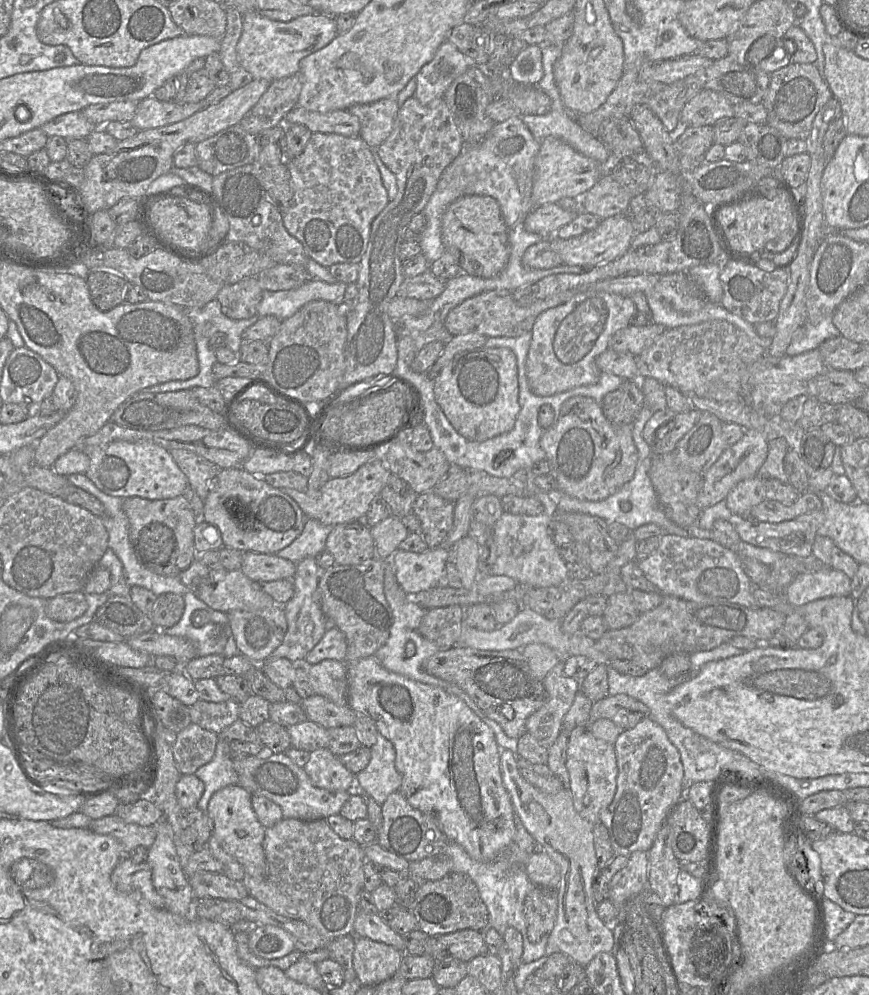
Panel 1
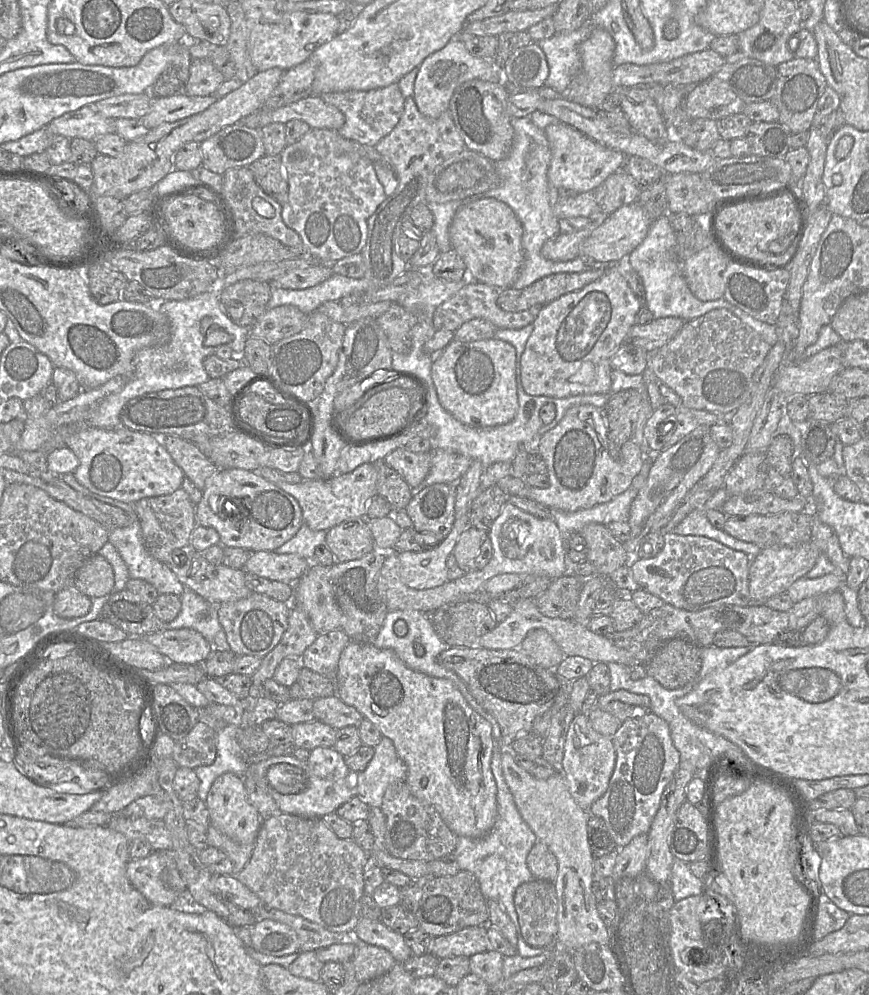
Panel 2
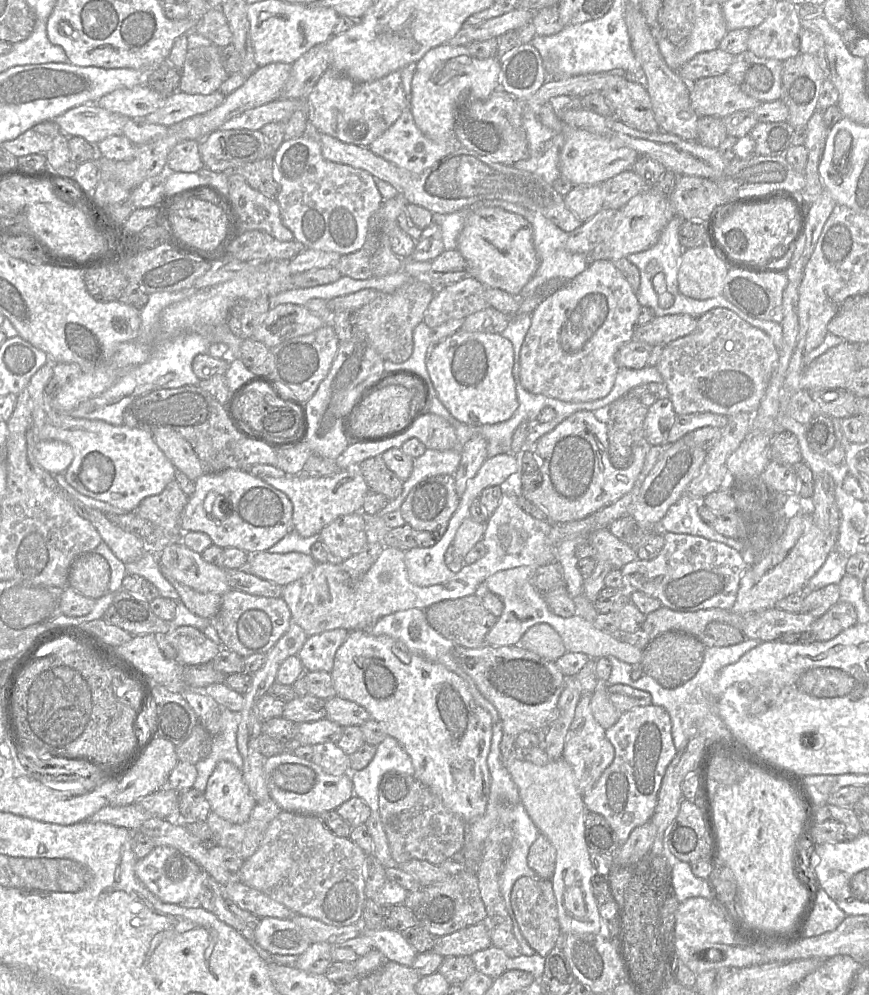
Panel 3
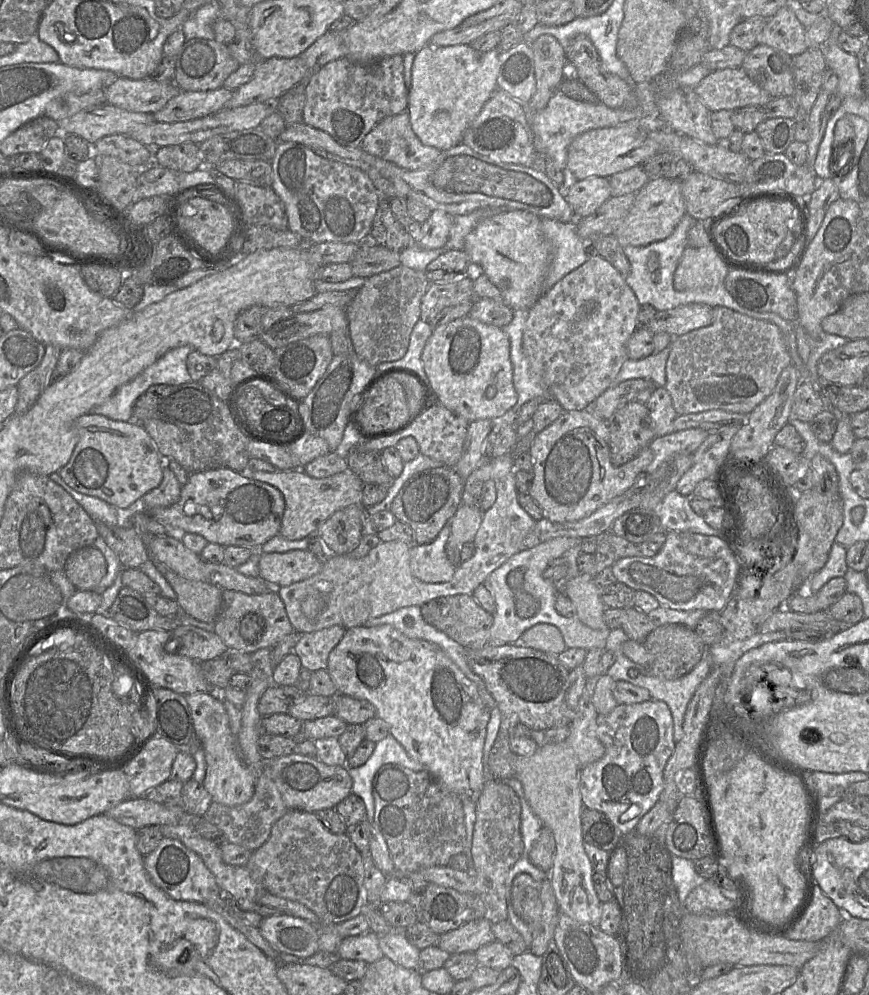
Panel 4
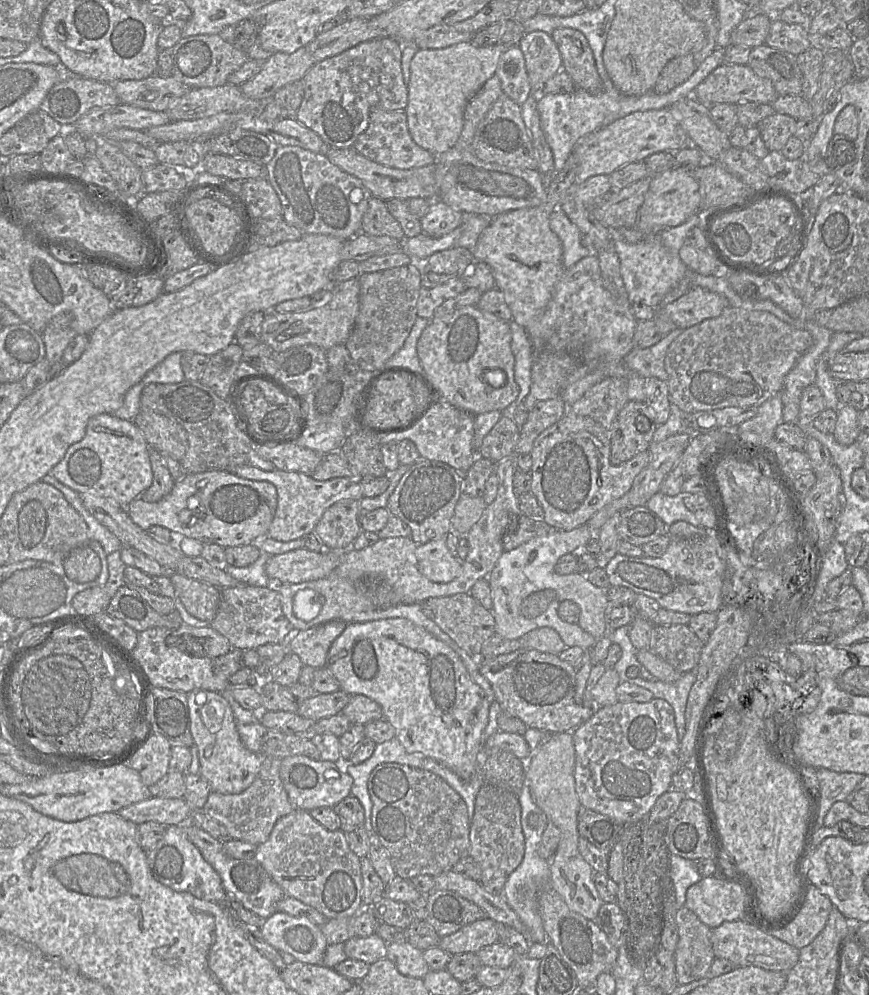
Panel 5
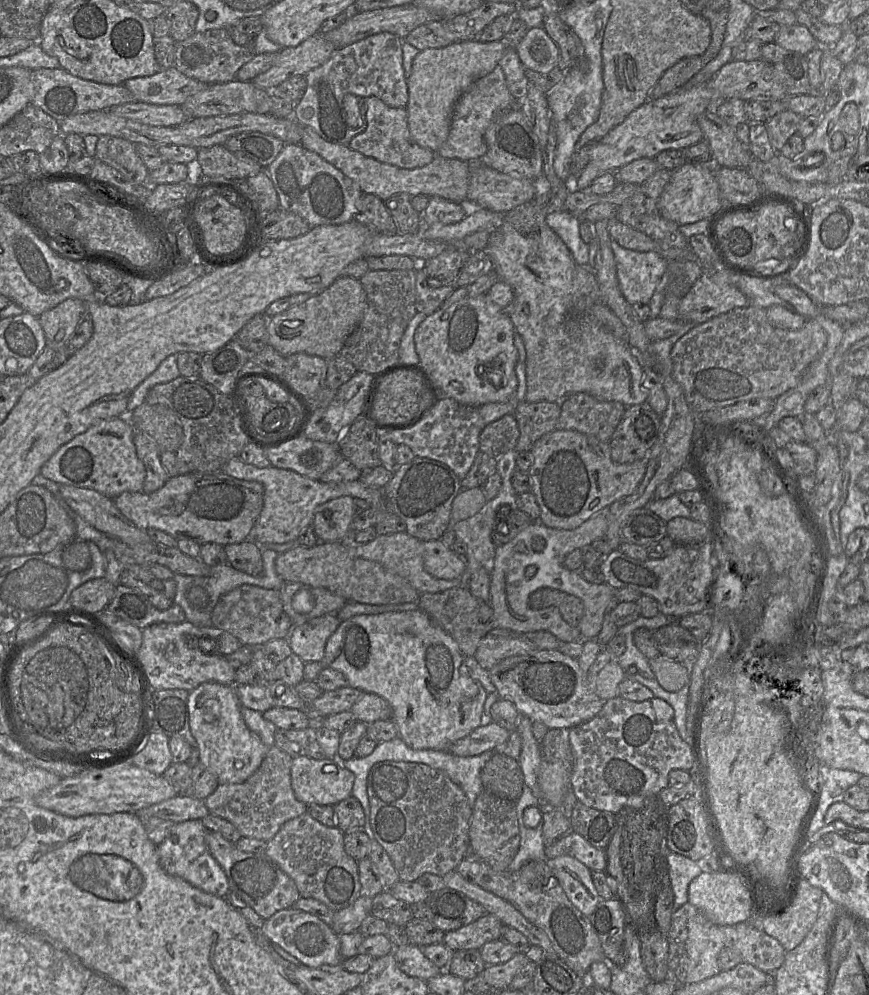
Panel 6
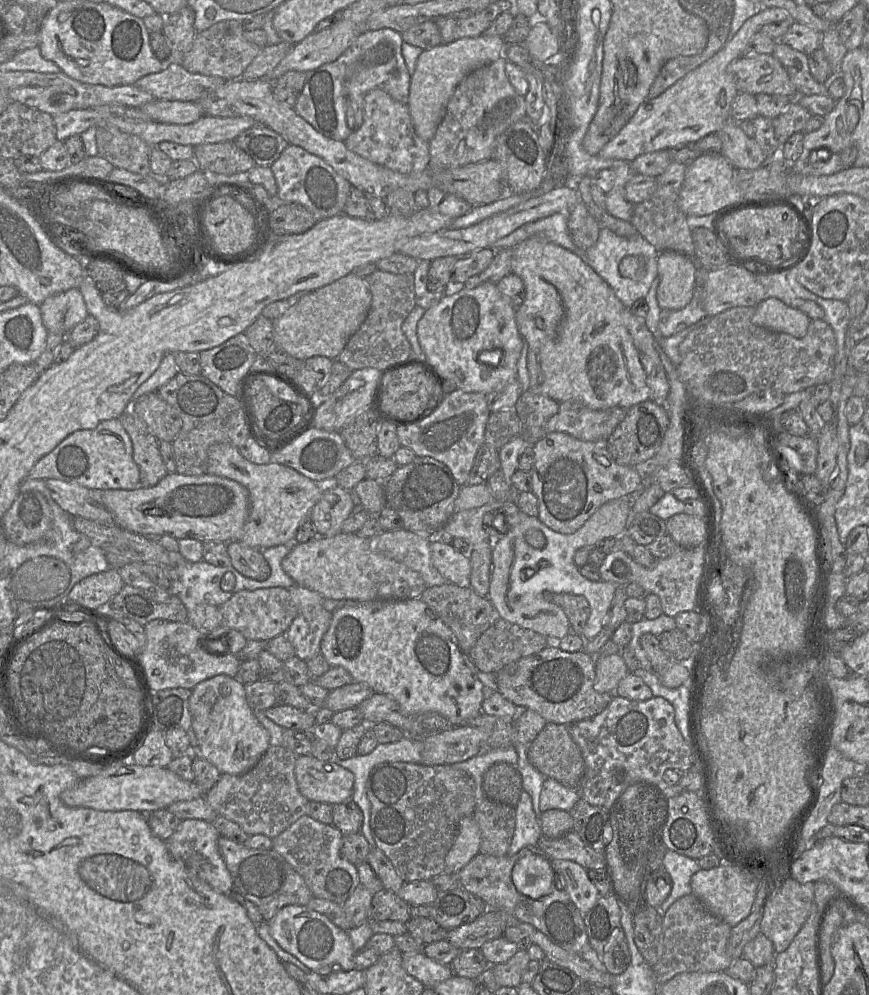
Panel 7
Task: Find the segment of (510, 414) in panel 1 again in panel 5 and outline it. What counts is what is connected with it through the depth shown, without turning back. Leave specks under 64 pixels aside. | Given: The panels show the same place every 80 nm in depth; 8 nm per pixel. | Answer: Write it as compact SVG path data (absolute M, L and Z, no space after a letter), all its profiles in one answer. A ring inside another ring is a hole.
M466 306L448 316L431 319L419 337L416 349L423 373L434 387L439 400L473 415L496 410L510 413L519 394L514 378L515 357L511 350L511 340L509 322L482 312L477 306ZM495 370L505 373L505 384L500 388L494 388L486 381L486 372Z

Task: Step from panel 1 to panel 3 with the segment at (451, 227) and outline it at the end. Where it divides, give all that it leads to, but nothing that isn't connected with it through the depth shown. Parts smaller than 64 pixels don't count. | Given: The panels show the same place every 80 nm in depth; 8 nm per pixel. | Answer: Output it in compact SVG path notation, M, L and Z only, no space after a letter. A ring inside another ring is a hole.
M469 207L463 210L468 211L468 216L465 220L463 229L458 237L458 246L457 250L462 254L464 259L466 260L470 273L473 278L478 280L480 283L482 283L486 287L496 288L503 290L511 295L519 296L520 292L522 291L523 287L529 282L529 280L533 277L535 274L538 265L539 260L537 257L537 253L533 244L533 231L531 224L521 215L518 215L516 213L512 213L509 211L506 211L502 208L497 207Z

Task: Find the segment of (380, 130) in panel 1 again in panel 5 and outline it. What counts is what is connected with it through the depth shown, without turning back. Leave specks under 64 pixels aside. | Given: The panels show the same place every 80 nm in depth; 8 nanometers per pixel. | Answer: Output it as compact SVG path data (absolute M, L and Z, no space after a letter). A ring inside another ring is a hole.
M379 37L362 42L336 56L326 58L321 62L316 63L304 76L304 97L301 105L295 114L295 119L301 124L315 132L329 147L335 148L352 148L357 137L363 133L369 125L369 114L371 108L377 107L386 111L403 111L408 104L408 89L403 80L401 68L402 44L390 37Z

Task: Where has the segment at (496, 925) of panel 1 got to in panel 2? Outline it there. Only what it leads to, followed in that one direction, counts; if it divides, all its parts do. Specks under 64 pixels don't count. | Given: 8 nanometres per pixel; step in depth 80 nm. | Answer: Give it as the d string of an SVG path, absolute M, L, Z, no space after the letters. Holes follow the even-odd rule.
M502 738L500 745L495 743L491 758L491 770L497 785L498 817L488 834L480 838L458 837L457 846L453 851L460 870L469 871L477 878L482 895L486 900L498 902L512 920L517 934L517 954L524 958L542 955L544 950L528 945L521 933L518 915L514 906L514 894L518 886L537 880L527 866L527 856L538 841L536 835L521 817L512 793L506 784L502 766Z

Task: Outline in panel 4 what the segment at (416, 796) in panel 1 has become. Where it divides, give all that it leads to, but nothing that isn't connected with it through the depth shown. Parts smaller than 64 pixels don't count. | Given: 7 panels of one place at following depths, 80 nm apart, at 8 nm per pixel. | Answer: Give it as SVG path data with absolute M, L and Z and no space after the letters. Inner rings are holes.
M388 624L371 627L366 625L353 627L346 630L342 640L330 652L327 671L337 688L338 694L365 700L374 705L376 716L388 724L390 734L404 747L411 758L423 765L424 770L459 797L468 797L474 802L477 801L485 783L482 758L491 709L481 698L476 684L465 676L461 669L441 648L425 640L409 638Z

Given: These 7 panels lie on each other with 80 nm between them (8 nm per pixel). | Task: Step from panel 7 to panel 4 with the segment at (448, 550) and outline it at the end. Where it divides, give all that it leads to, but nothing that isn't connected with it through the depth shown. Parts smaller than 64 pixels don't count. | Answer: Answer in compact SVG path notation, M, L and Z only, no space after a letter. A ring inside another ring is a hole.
M451 519L432 542L411 545L410 565L416 578L426 583L444 583L452 579L457 567L446 555L450 535Z

